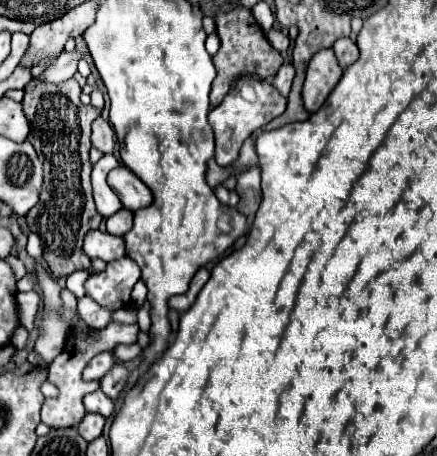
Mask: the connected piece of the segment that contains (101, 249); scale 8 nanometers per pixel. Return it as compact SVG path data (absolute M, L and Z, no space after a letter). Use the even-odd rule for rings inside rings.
M90 231L84 237L84 253L90 259L102 259L102 261L116 261L120 257L126 255L124 251L124 239L110 235L110 233L102 233L102 231Z

